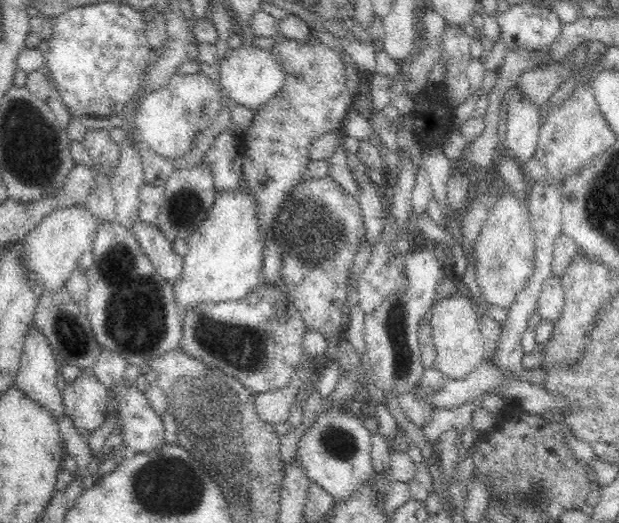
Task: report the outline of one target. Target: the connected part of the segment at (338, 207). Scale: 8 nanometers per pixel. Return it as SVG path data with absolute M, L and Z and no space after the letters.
M330 175L302 179L282 203L282 209L278 211L272 224L272 233L281 257L281 283L292 294L306 329L318 331L326 340L333 343L339 335L342 335L347 325L348 279L350 279L350 272L354 259L358 255L360 243L367 239L364 214L362 214L359 202L355 197L346 193Z

